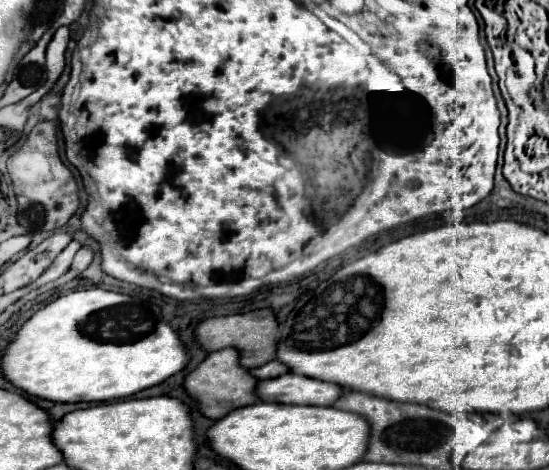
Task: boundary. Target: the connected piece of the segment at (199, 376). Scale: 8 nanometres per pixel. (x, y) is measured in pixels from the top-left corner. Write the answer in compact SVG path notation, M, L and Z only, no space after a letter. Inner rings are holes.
M234 347L210 353L184 381L186 391L198 399L200 411L210 419L222 419L238 407L258 403L260 397L256 395L256 385L258 385L258 379L240 365L240 353Z

